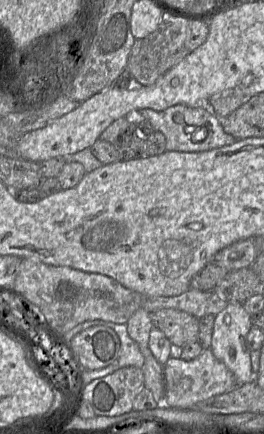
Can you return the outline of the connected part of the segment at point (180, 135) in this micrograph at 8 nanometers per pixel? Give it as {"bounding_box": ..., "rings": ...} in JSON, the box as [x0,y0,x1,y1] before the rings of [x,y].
{"bounding_box":[126,104,236,152],"rings":[[[177,104],[165,110],[153,109],[133,110],[126,115],[130,128],[138,126],[142,129],[143,122],[149,122],[155,131],[161,132],[166,138],[166,151],[202,152],[233,144],[236,139],[225,132],[221,119],[208,107],[191,107]]]}

